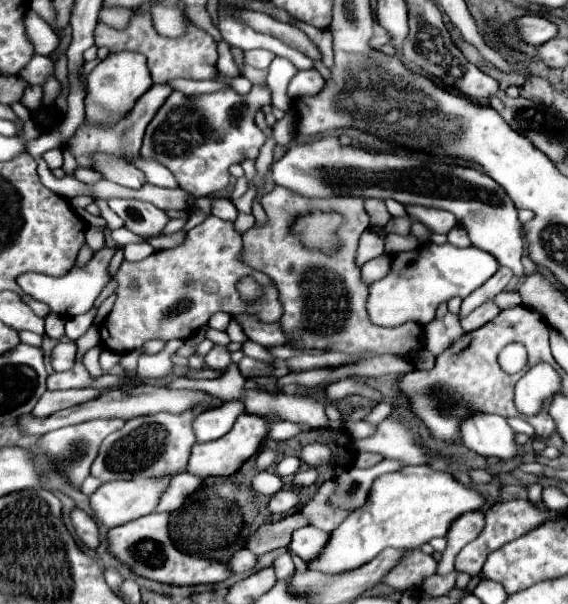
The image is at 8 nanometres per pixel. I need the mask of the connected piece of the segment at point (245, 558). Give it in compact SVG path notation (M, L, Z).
M241 549L239 553L233 555L233 559L231 559L231 569L233 569L235 573L243 573L243 571L253 569L255 563L257 563L257 555L251 553L249 549Z

